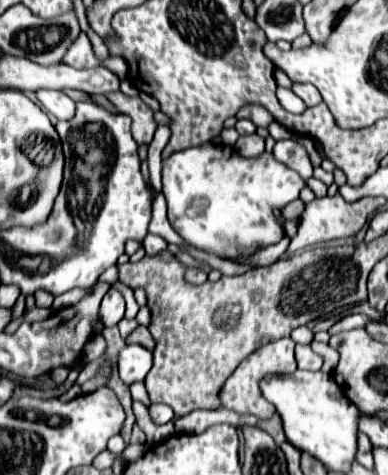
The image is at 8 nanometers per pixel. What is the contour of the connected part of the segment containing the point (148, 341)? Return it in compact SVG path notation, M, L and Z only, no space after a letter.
M137 326L129 336L127 336L127 344L141 344L147 350L155 348L155 340L151 336L151 332L145 326Z

